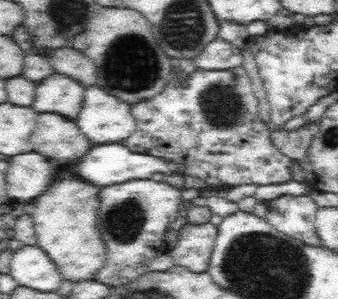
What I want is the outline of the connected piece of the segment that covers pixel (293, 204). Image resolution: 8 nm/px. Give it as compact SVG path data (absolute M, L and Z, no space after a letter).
M283 195L266 201L266 217L271 224L285 235L310 245L318 246L315 217L321 208L309 195Z

